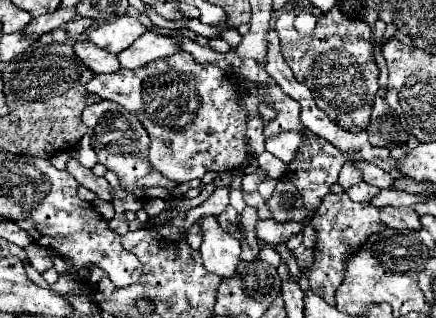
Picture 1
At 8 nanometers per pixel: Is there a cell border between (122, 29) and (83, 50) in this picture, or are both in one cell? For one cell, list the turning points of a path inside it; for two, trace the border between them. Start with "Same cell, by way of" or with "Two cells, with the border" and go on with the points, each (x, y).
Two cells, with the border (88, 41), (90, 43), (96, 44), (98, 47), (104, 48), (106, 51), (112, 52), (113, 54), (117, 54)

